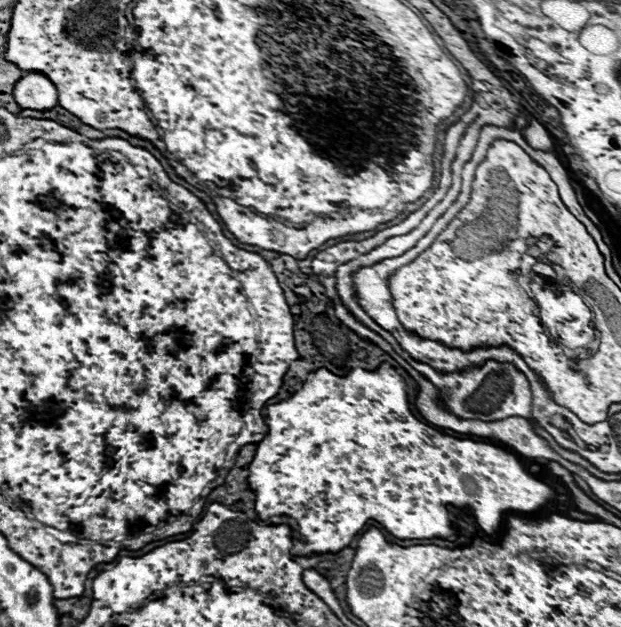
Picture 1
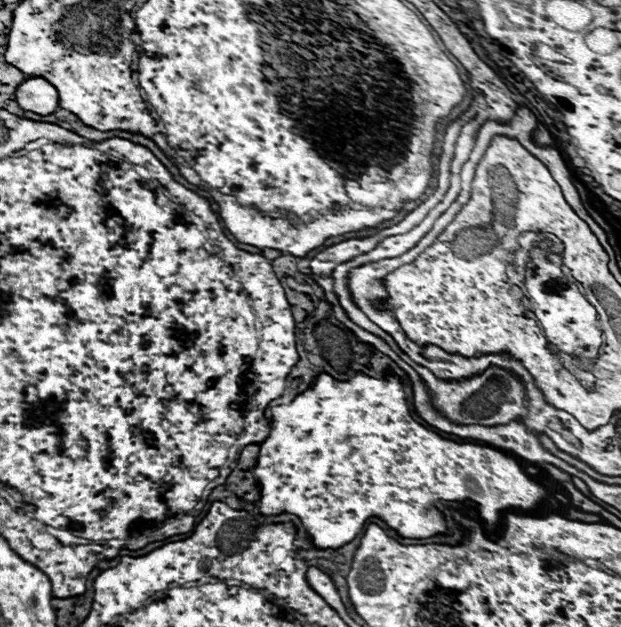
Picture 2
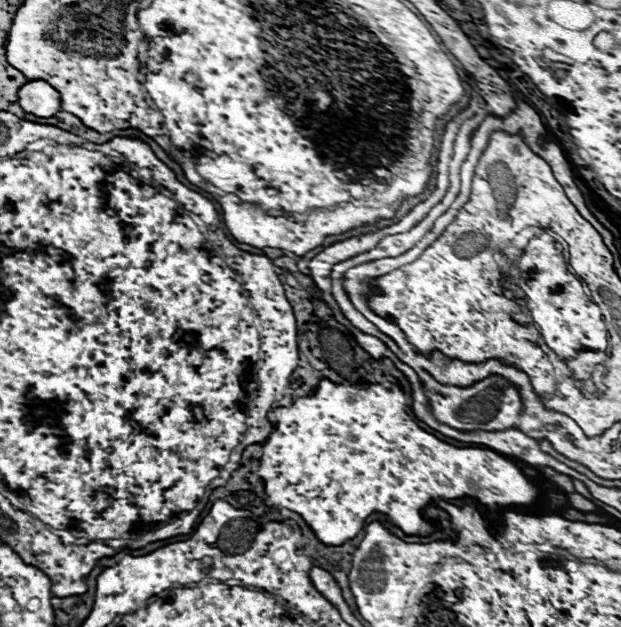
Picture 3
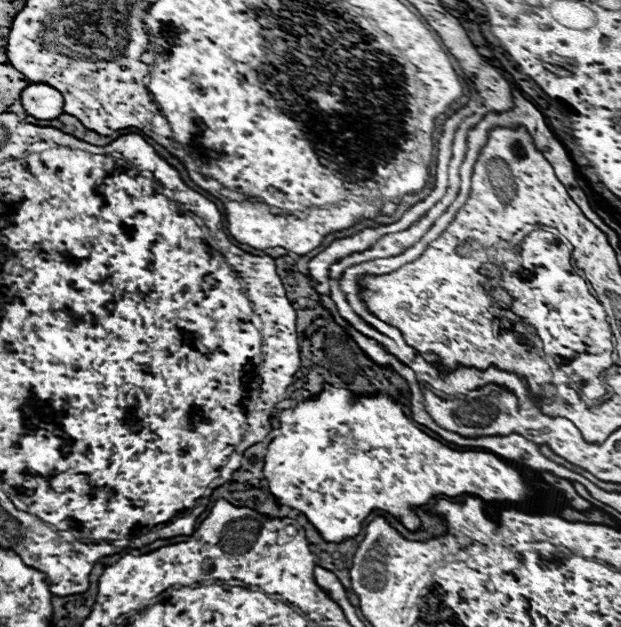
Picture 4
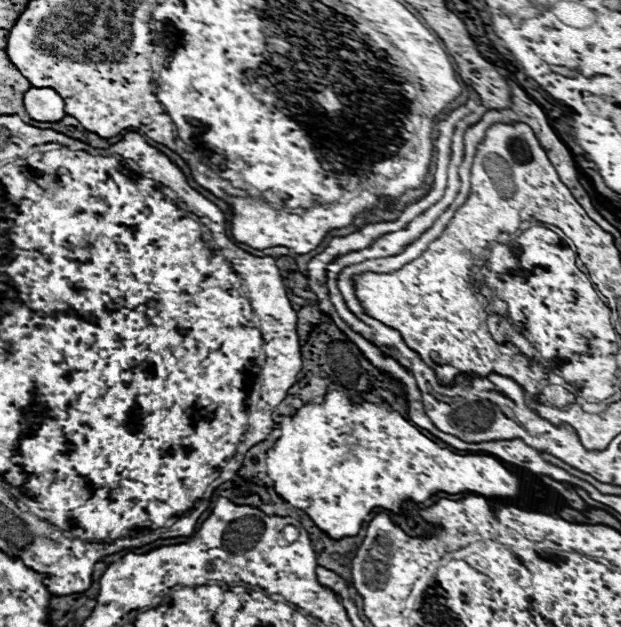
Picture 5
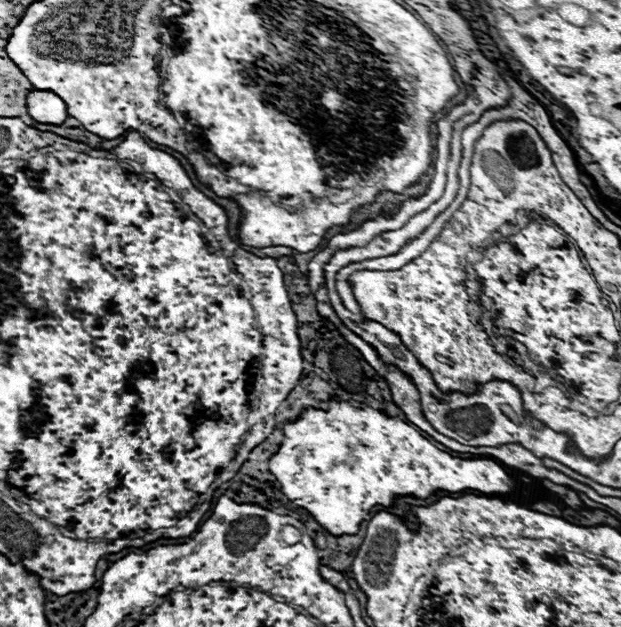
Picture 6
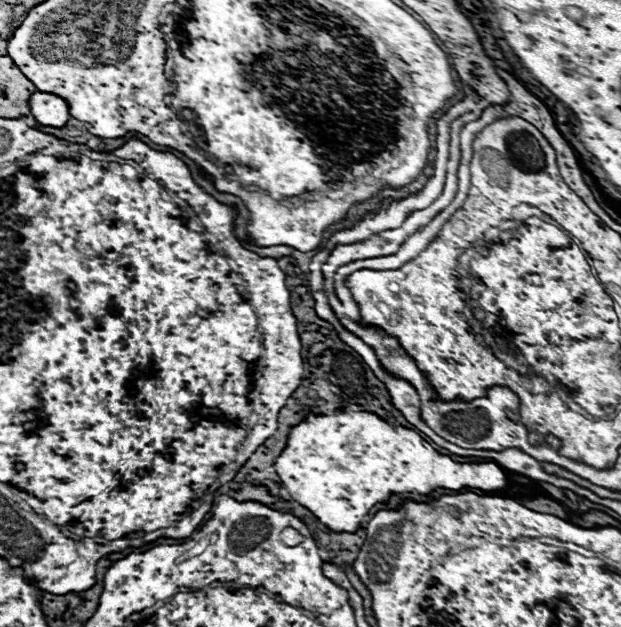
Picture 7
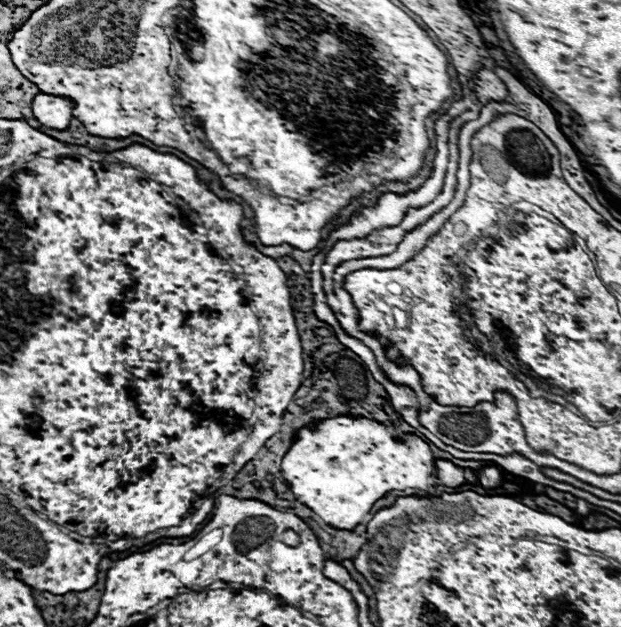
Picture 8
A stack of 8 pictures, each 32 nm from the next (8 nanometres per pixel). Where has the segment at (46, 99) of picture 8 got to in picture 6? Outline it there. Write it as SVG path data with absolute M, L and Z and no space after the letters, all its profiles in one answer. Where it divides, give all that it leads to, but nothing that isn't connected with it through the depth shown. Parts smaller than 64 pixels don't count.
M32 90L26 96L28 114L42 124L62 124L68 118L66 102L50 90Z

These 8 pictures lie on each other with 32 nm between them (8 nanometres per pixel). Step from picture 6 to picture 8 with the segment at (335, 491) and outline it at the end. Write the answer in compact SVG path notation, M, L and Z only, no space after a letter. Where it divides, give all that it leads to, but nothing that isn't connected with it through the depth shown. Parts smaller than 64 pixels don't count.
M336 416L322 420L314 428L300 428L280 462L280 474L296 500L336 530L354 530L372 504L394 488L400 488L400 492L408 488L426 492L436 484L448 488L458 488L460 484L502 486L502 472L494 464L482 468L456 466L448 458L436 458L430 446L416 434L402 432L394 436L388 426L366 416Z

